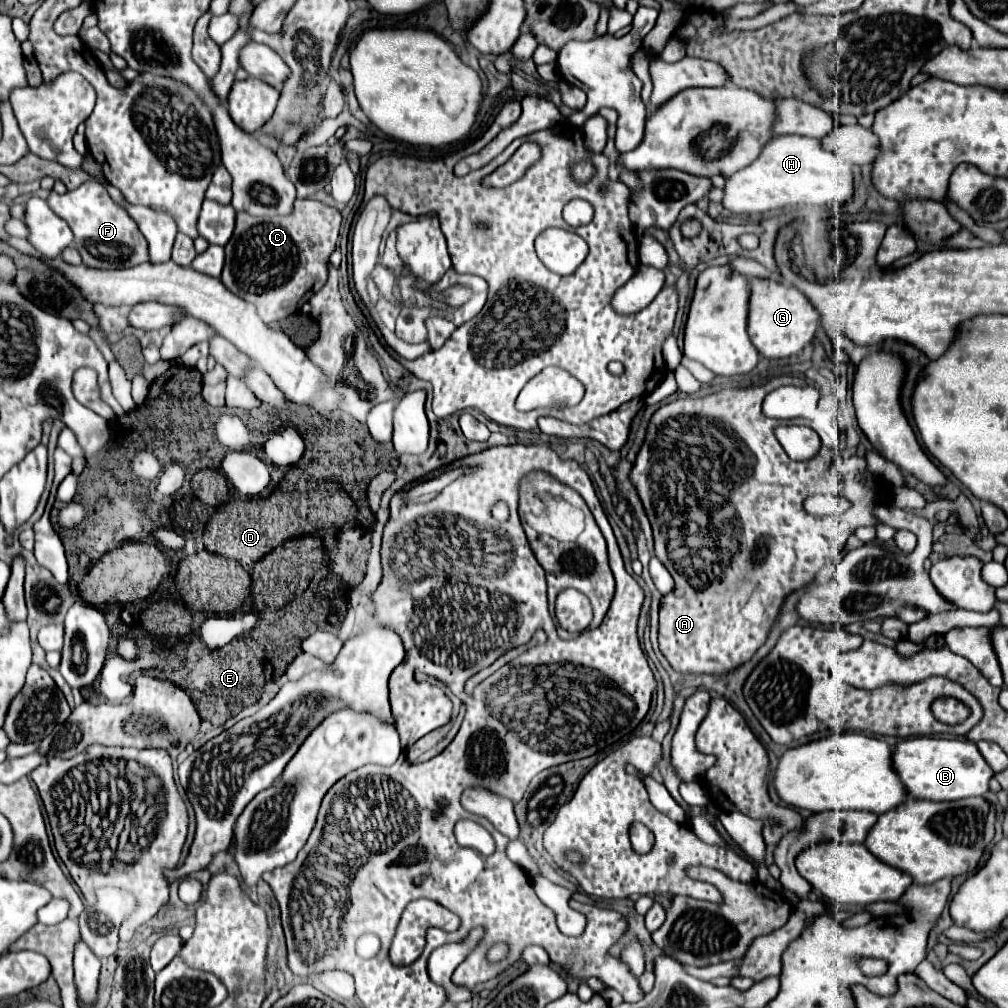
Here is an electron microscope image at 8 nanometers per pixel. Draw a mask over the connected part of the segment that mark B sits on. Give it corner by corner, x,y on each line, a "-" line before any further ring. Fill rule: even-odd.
913,737
901,741
893,749
893,765
913,799
929,801
957,801
965,797
985,795
993,769
979,753
977,745
967,739
939,739
939,737

